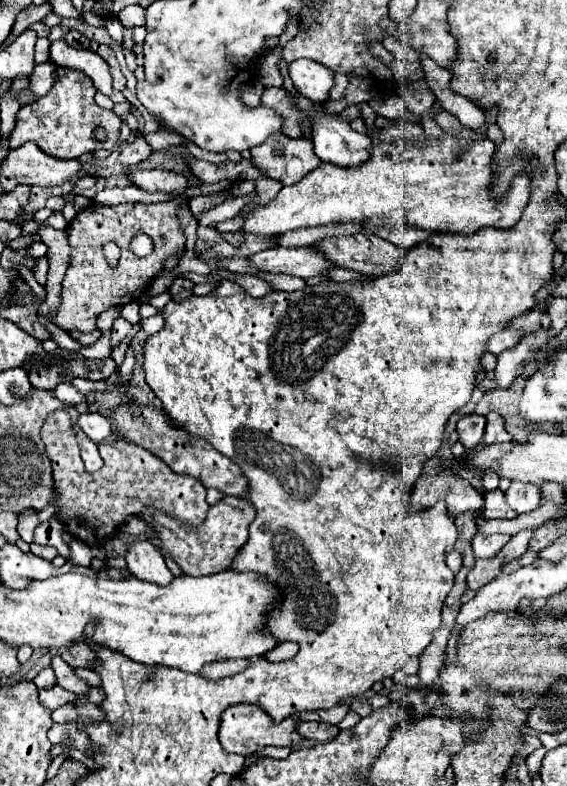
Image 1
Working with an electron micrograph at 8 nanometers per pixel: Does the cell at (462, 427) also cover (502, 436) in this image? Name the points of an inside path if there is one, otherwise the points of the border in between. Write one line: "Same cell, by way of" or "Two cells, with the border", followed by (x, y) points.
Two cells, with the border (479, 446), (481, 440), (483, 439), (487, 423), (486, 418), (483, 416), (483, 413)

